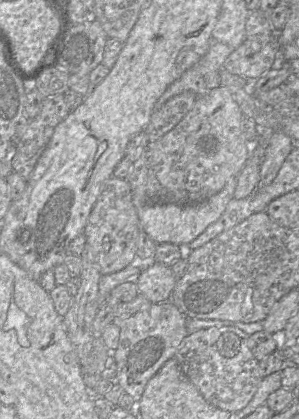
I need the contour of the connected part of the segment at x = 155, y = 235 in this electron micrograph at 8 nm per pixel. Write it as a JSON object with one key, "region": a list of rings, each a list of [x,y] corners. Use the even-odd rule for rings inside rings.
{"region":[[[233,177],[221,191],[198,203],[149,202],[146,205],[140,205],[140,208],[137,208],[140,230],[145,231],[157,244],[169,242],[188,246],[222,216],[229,201],[234,198],[236,186],[237,177]]]}

